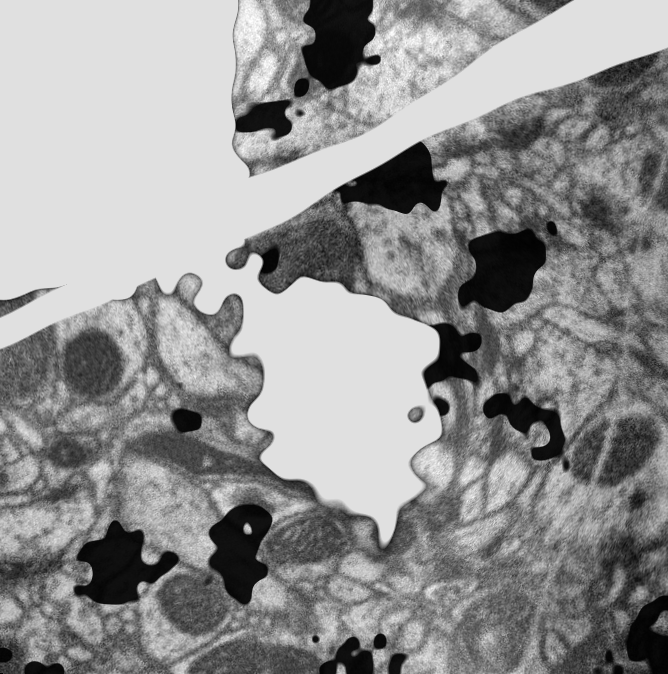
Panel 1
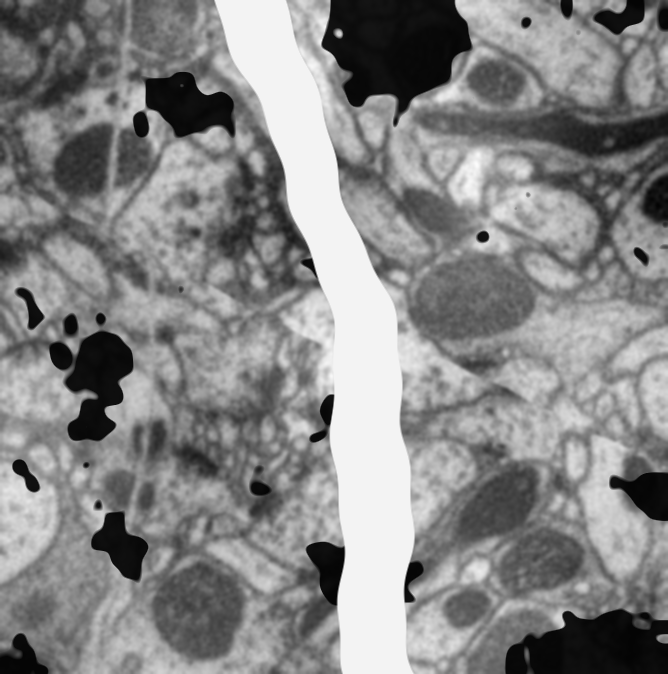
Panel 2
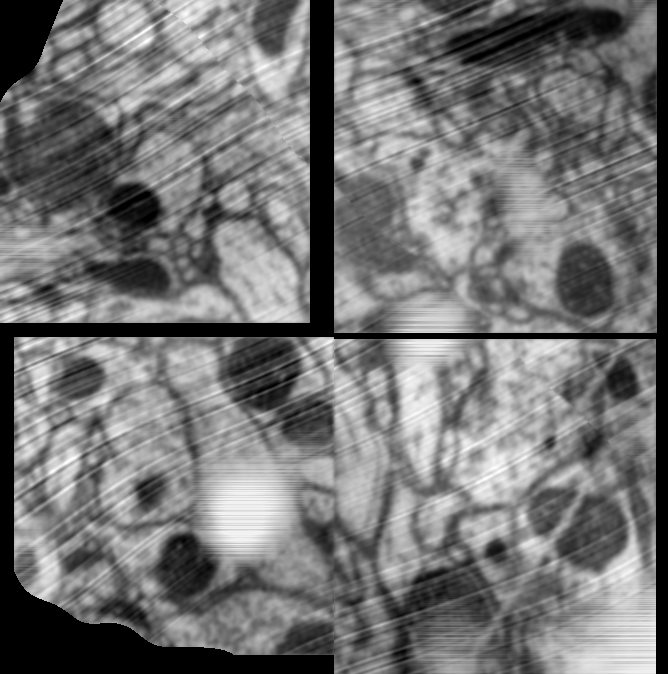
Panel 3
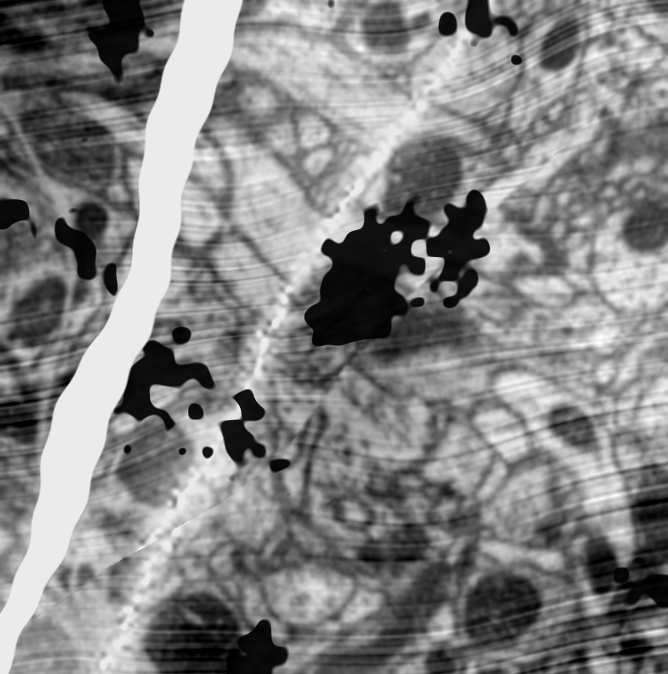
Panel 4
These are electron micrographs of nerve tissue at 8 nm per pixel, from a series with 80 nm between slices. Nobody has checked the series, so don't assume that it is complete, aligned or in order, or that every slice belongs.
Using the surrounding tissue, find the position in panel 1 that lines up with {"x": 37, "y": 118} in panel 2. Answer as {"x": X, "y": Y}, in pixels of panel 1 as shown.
{"x": 667, "y": 499}

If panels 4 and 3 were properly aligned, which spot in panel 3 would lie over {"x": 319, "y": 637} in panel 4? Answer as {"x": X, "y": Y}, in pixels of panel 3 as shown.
{"x": 585, "y": 55}

